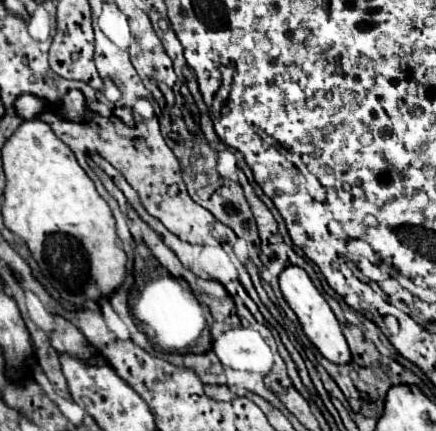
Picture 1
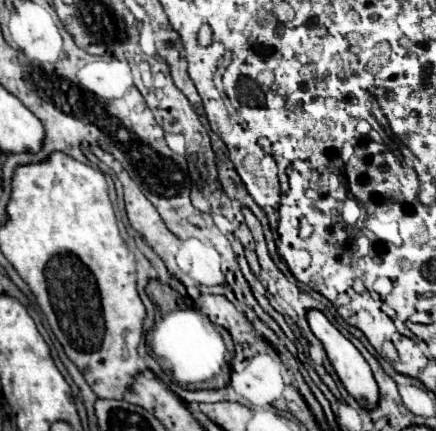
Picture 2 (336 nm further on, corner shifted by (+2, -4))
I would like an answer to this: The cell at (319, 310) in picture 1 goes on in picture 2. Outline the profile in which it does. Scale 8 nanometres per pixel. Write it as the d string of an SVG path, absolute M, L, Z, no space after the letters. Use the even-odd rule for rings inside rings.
M308 309L306 319L308 319L308 323L310 323L312 333L322 341L322 345L324 345L324 349L326 349L326 355L328 355L328 359L330 359L330 363L332 363L336 375L338 375L338 379L340 379L342 385L346 387L346 391L348 391L362 407L366 407L366 409L376 407L376 403L378 403L378 385L376 385L376 381L374 381L374 375L372 375L372 371L370 371L370 365L368 365L366 359L360 355L360 351L324 317L322 311L318 311L318 309Z

